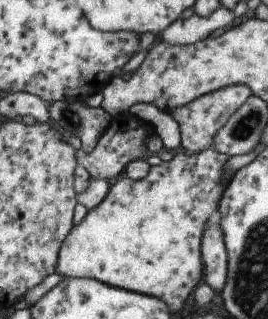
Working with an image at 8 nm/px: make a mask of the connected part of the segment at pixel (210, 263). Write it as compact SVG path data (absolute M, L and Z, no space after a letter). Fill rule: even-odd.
M211 226L204 230L201 252L202 263L206 269L205 282L213 290L224 289L227 278L227 251L220 226Z

